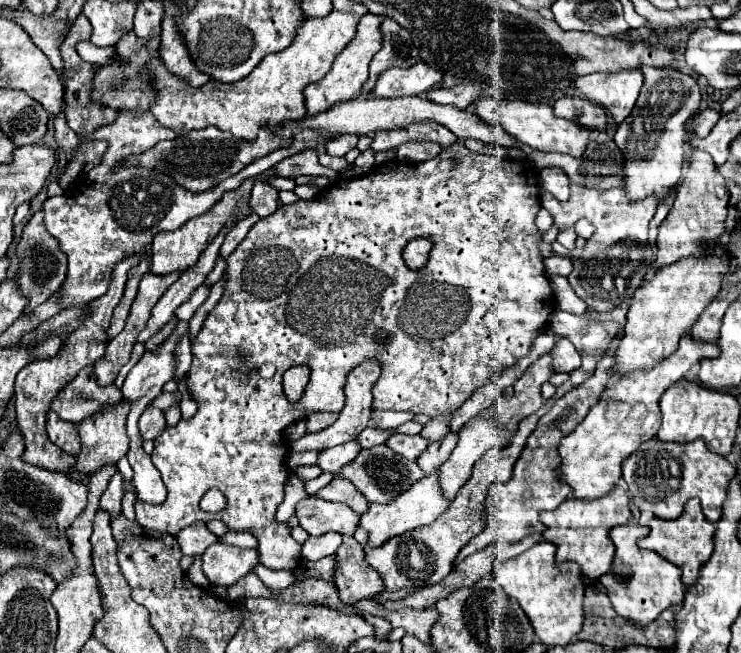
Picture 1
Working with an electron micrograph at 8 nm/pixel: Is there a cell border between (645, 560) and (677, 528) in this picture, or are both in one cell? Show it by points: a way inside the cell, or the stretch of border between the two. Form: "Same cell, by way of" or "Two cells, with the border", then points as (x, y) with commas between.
Two cells, with the border (646, 536), (639, 540), (638, 545), (641, 548), (654, 551), (654, 553), (663, 557), (666, 561), (679, 567), (679, 570), (682, 570), (682, 580)

